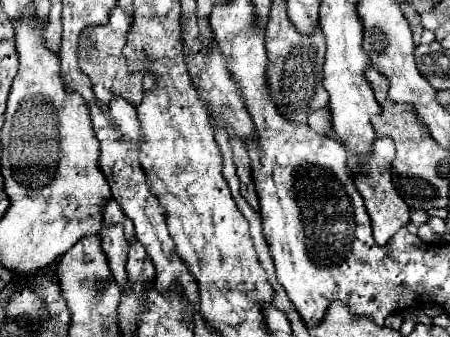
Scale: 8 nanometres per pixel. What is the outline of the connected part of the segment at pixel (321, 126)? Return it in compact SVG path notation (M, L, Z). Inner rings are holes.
M319 109L319 111L311 111L309 113L309 127L317 133L329 135L329 137L337 137L335 131L331 129L331 121L329 121L329 113L327 109Z

